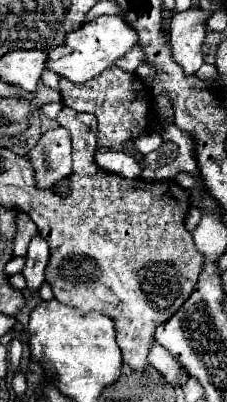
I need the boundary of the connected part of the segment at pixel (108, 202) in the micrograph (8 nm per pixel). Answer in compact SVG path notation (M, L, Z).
M63 107L57 115L57 123L71 133L72 172L75 173L69 175L69 195L57 199L57 211L53 211L53 223L49 223L47 241L51 247L51 259L45 269L45 279L51 283L57 301L81 313L99 311L111 317L115 321L117 345L123 351L123 361L129 367L145 367L149 345L155 341L153 331L157 323L169 319L189 299L203 271L205 255L197 251L191 231L185 227L191 193L175 181L147 181L143 177L125 179L97 167L93 161L97 151L95 115Z

